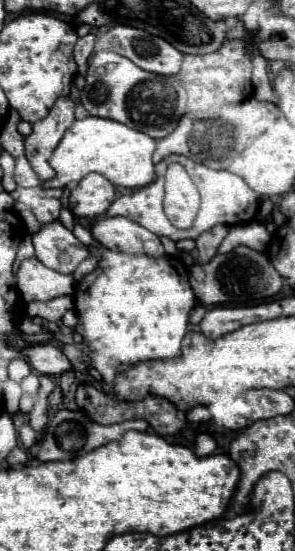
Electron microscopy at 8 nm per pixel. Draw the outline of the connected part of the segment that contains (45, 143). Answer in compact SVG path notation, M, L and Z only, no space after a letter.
M61 97L55 101L49 115L33 125L29 137L25 137L25 157L31 163L33 171L39 175L41 183L49 181L55 171L49 167L49 157L53 149L59 145L65 131L73 125L73 101L69 97Z

